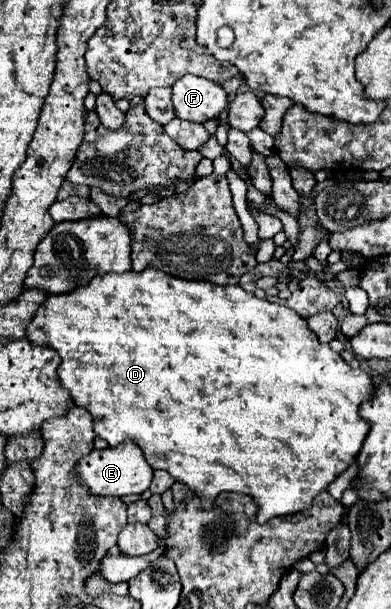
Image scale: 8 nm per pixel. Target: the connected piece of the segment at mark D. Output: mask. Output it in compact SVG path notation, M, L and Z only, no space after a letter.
M147 268L137 274L133 270L123 274L103 274L95 276L89 286L77 288L71 294L47 296L45 304L37 310L35 318L27 326L27 336L33 344L49 346L59 352L61 364L57 368L61 384L69 390L73 402L83 406L93 416L93 430L97 436L105 438L109 446L117 446L123 440L135 442L143 452L145 460L155 470L167 470L175 476L175 480L187 484L197 496L203 500L215 500L221 492L237 492L251 496L257 504L257 522L265 524L275 516L295 514L311 508L311 502L317 494L325 492L329 484L345 472L357 458L365 436L369 434L369 422L359 416L359 404L371 400L375 394L375 384L371 376L361 368L351 368L343 358L329 348L329 344L321 344L317 336L309 330L307 322L297 316L287 306L273 304L245 292L241 286L221 288L209 282L189 282L177 280L155 268Z

